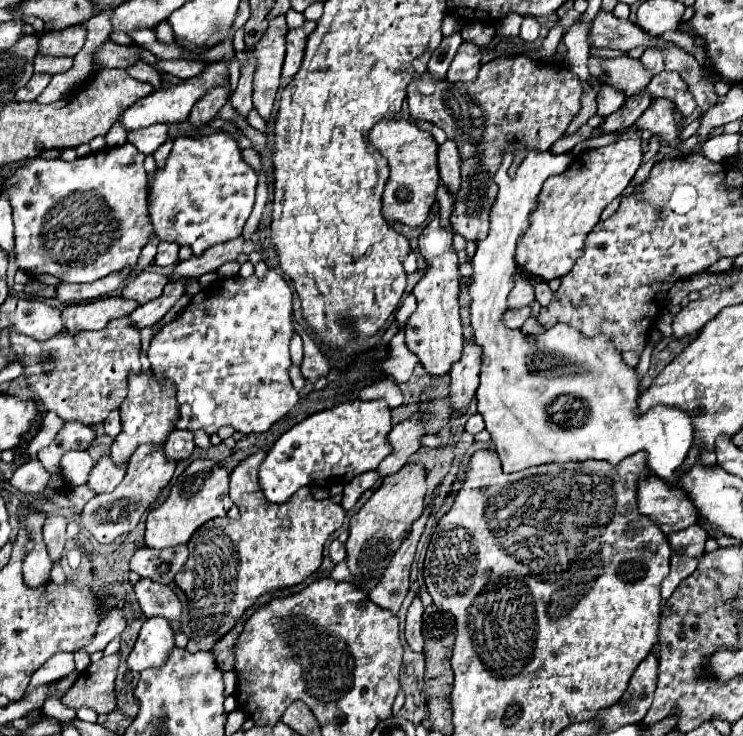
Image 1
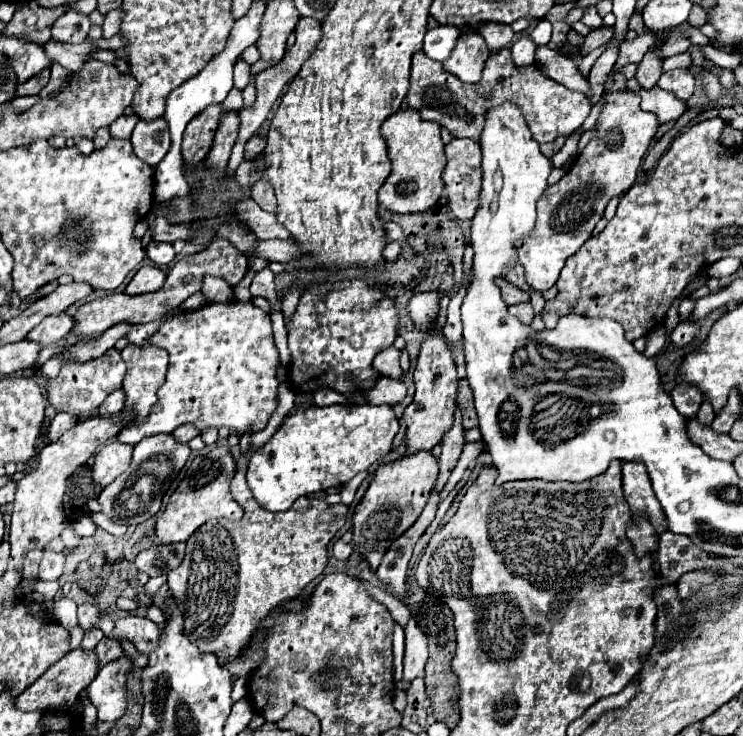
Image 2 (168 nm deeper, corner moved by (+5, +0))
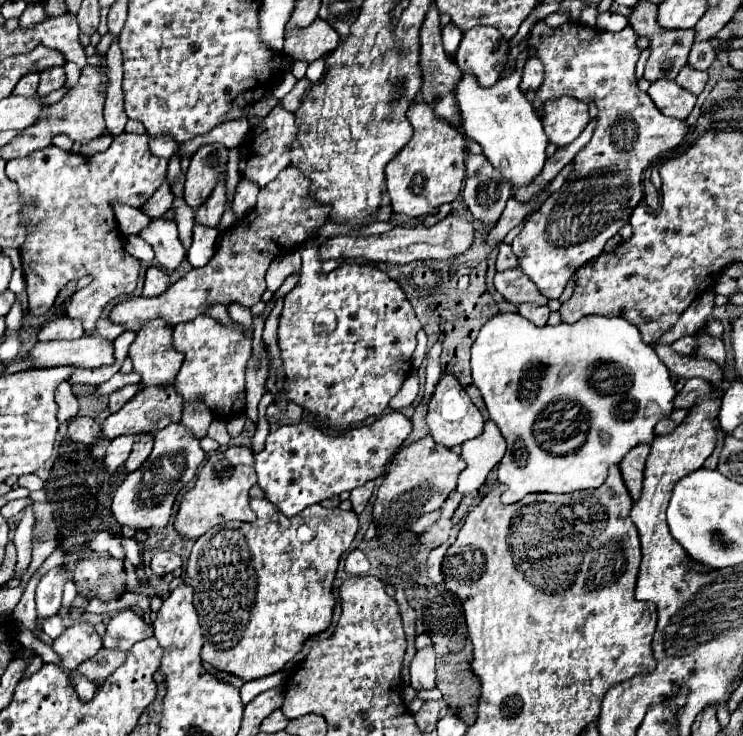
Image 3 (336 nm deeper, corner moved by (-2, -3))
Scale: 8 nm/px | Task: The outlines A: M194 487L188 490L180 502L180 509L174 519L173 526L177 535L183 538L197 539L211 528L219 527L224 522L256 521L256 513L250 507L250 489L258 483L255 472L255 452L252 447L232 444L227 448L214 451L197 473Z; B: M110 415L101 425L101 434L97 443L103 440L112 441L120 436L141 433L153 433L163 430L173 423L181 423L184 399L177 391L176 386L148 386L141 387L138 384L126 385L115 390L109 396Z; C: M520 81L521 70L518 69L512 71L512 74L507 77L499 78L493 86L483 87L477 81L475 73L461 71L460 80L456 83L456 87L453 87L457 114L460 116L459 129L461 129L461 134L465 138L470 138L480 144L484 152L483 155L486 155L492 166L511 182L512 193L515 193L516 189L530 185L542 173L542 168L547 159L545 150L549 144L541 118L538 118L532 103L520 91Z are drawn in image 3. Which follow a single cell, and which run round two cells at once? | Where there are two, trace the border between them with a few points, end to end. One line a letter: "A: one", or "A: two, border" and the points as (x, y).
A: one
B: two, border (141, 387), (122, 407), (111, 413)
C: one

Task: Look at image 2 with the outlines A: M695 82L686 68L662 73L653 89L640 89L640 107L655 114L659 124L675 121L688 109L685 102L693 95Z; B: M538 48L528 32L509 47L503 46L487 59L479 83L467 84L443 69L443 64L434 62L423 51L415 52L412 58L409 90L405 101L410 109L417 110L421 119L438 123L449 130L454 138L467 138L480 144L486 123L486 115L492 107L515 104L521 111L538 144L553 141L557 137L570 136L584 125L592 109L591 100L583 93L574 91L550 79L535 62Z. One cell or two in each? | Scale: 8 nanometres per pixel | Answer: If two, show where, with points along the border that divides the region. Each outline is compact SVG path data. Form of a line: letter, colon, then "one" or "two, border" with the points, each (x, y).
A: two, border (655, 86), (671, 91), (684, 102)
B: two, border (509, 47), (512, 60), (518, 65), (535, 64)

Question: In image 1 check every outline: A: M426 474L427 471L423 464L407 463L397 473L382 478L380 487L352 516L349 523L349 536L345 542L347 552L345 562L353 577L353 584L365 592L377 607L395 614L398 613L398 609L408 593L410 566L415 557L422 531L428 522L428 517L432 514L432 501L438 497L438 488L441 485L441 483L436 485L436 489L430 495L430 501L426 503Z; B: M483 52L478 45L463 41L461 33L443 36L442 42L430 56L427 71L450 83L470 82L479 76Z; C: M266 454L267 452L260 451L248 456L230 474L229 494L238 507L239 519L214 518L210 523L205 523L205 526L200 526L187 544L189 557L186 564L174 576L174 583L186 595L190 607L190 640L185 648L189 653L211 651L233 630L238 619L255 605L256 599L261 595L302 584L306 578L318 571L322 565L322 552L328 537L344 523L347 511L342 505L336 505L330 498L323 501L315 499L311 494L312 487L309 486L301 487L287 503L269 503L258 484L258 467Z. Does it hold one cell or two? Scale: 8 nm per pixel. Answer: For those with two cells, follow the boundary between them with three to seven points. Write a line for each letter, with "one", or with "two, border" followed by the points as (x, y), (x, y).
A: two, border (426, 503), (423, 511), (411, 523), (409, 533), (389, 560), (379, 581), (366, 593)
B: two, border (463, 41), (453, 56), (445, 77)
C: one

